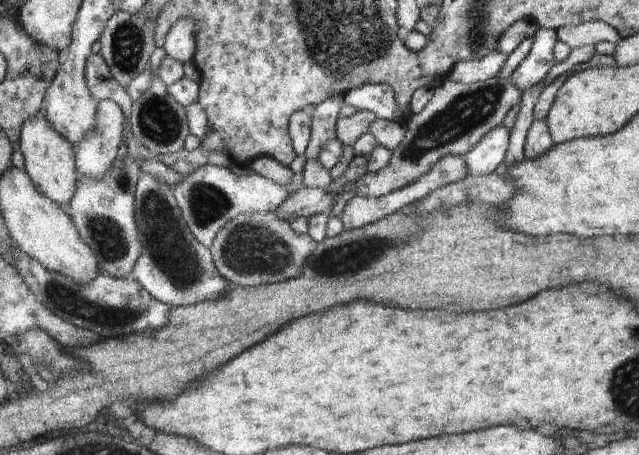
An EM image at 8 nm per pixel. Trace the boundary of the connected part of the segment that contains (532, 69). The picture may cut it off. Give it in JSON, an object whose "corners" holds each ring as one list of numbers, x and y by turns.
{"corners":[[538,29,536,35,531,37,534,41,528,57,511,73,510,81,524,93,526,89,538,84,544,75,557,64,554,55,557,31,553,29]]}

